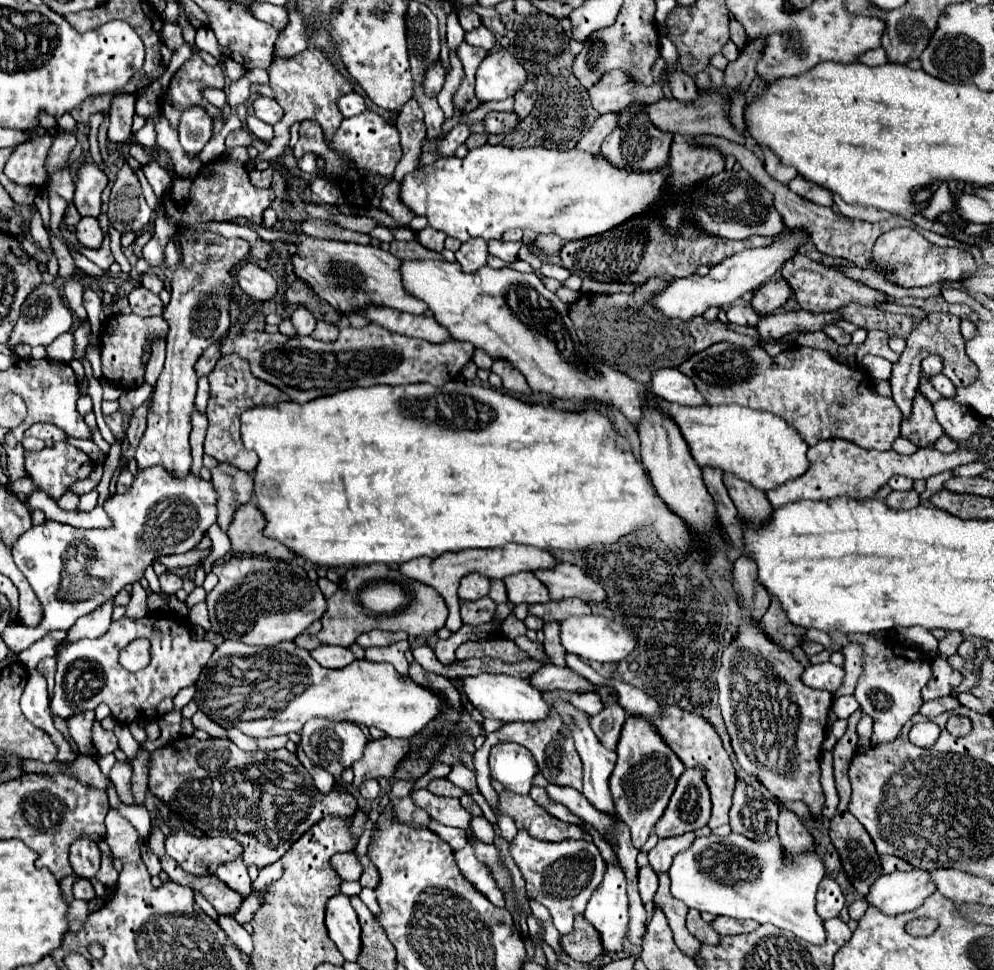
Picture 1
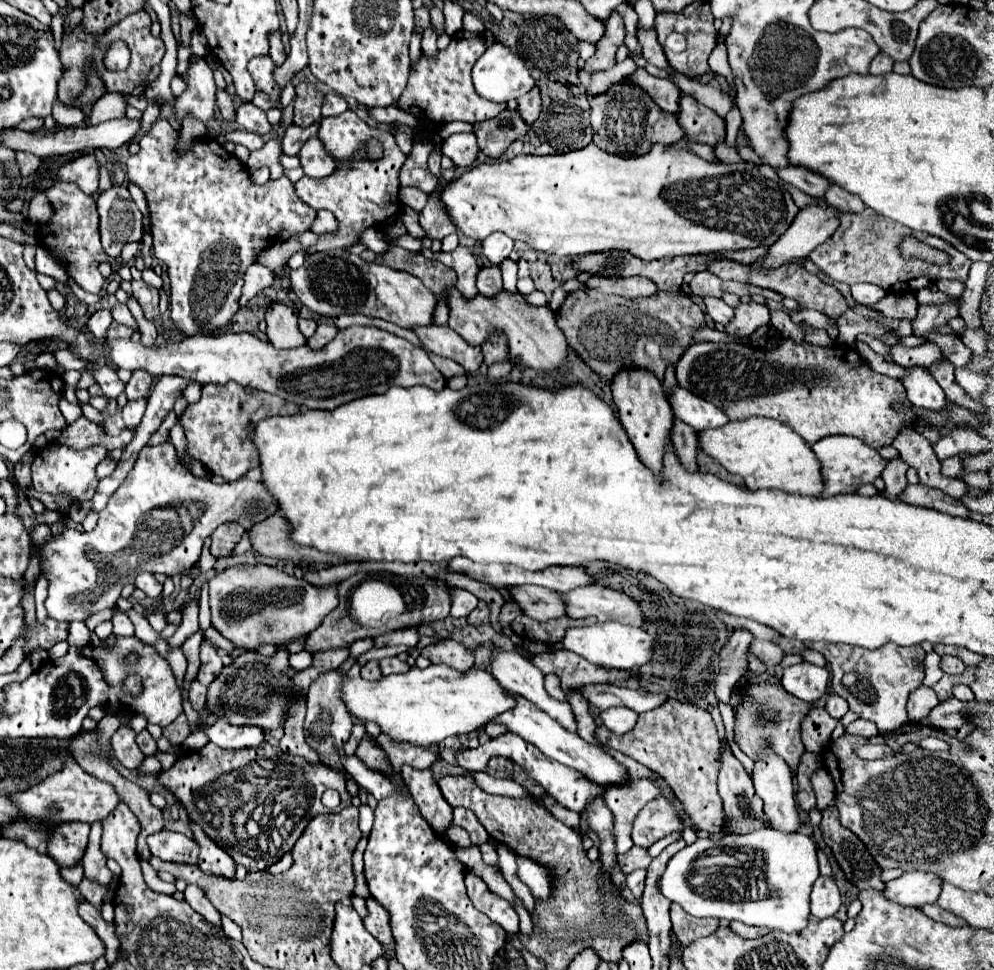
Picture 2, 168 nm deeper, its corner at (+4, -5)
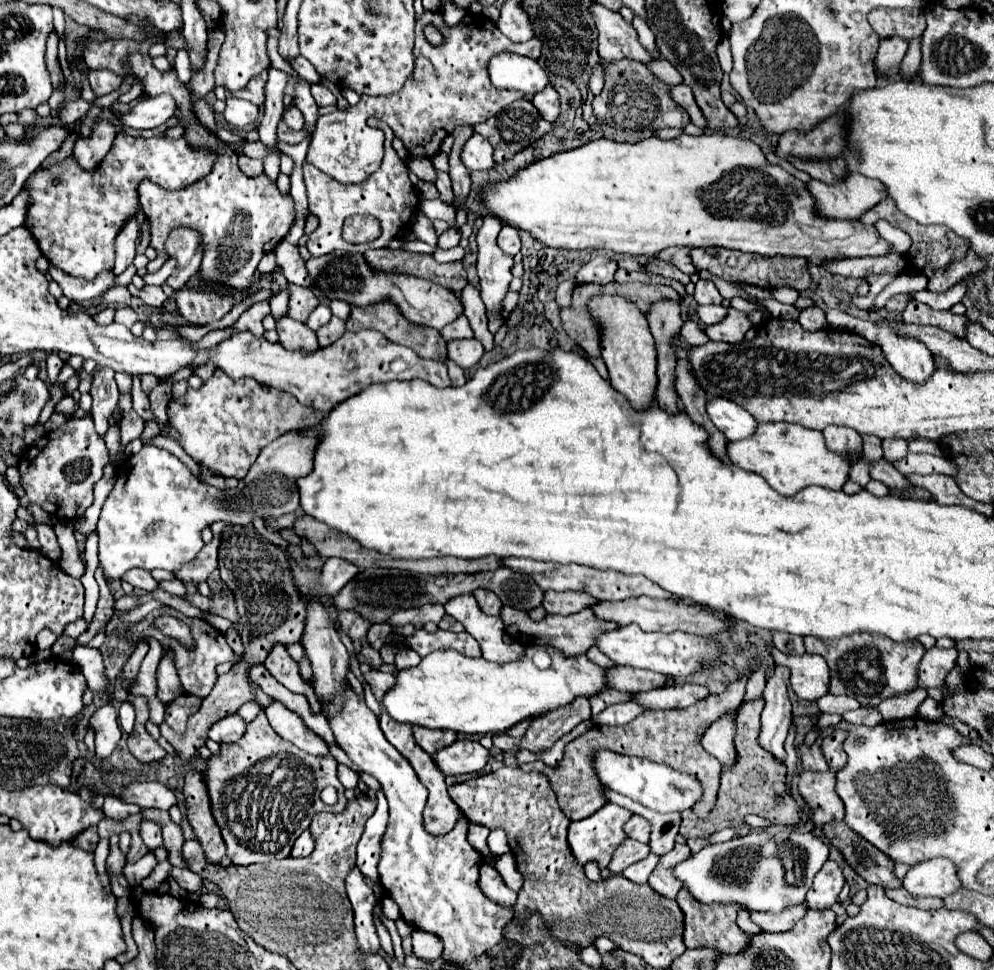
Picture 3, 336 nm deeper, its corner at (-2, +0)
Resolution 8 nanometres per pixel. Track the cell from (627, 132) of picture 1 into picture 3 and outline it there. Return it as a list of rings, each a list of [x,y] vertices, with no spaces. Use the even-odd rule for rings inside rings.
[[[636,60],[612,62],[604,68],[604,88],[594,98],[592,106],[604,130],[604,138],[614,142],[638,142],[654,136],[660,128],[684,128],[690,122],[686,110],[672,100],[670,86],[660,82],[644,64]]]

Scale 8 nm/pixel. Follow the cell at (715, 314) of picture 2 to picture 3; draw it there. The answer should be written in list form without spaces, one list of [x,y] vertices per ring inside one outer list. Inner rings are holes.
[[[698,280],[696,290],[694,290],[694,300],[698,304],[720,304],[722,296],[710,280]]]

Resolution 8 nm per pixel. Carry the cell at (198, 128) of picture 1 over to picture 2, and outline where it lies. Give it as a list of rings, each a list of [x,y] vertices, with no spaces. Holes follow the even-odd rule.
[[[198,57],[188,67],[186,83],[188,83],[188,89],[176,99],[176,105],[174,105],[174,119],[182,123],[184,117],[190,115],[202,123],[208,123],[214,117],[216,85],[214,85],[212,69],[204,59]]]

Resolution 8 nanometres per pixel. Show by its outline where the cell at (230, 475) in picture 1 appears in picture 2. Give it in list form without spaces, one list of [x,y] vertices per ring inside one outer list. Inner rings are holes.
[[[228,521],[226,525],[220,525],[214,533],[212,533],[212,547],[210,547],[210,551],[212,551],[212,555],[214,557],[218,557],[218,559],[222,559],[222,557],[228,557],[230,555],[230,551],[234,549],[234,545],[240,541],[240,537],[244,535],[244,527],[240,525],[240,523],[236,523],[236,521]]]

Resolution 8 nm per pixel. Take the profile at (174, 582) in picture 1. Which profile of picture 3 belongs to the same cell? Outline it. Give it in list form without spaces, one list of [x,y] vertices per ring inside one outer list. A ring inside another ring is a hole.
[[[132,568],[132,570],[128,570],[124,576],[122,576],[122,580],[126,580],[128,584],[132,584],[134,588],[142,588],[142,590],[148,590],[148,592],[152,592],[152,590],[156,590],[156,582],[154,582],[154,578],[150,576],[150,572],[146,572],[146,570],[142,570],[142,568]]]

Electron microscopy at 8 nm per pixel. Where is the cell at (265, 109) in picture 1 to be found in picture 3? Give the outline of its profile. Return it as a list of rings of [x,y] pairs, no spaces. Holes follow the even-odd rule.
[[[226,98],[226,110],[224,110],[224,120],[242,130],[242,128],[248,128],[252,124],[258,122],[258,116],[260,116],[260,108],[246,102],[246,100],[238,100],[238,98]]]

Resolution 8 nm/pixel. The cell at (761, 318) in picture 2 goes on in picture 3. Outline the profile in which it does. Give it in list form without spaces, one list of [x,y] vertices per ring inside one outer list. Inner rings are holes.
[[[730,308],[728,316],[712,326],[706,326],[704,332],[712,342],[728,342],[728,344],[738,344],[744,340],[744,334],[752,328],[744,312],[738,312]]]

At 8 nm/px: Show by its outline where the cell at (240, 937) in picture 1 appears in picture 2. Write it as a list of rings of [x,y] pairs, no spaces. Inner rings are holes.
[[[188,885],[186,887],[186,891],[184,891],[184,895],[186,895],[186,903],[190,903],[190,907],[196,911],[196,913],[200,913],[210,925],[214,925],[214,927],[222,927],[222,923],[220,923],[220,913],[212,907],[212,903],[206,899],[206,895],[204,895],[204,891],[200,889],[200,887],[196,887],[196,885]]]

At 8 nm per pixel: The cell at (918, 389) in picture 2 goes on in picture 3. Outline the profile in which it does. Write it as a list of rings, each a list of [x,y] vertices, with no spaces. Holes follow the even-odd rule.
[[[826,310],[824,312],[826,316],[826,322],[832,330],[840,330],[840,332],[854,332],[854,334],[860,334],[864,336],[866,340],[874,342],[876,346],[880,346],[884,358],[890,362],[890,366],[904,378],[908,380],[916,380],[916,382],[922,382],[926,378],[930,378],[930,372],[934,372],[934,360],[932,360],[932,352],[920,342],[920,340],[914,340],[912,336],[904,336],[904,334],[898,334],[894,326],[890,324],[872,324],[872,322],[866,322],[866,320],[860,320],[860,318],[854,318],[842,310]]]

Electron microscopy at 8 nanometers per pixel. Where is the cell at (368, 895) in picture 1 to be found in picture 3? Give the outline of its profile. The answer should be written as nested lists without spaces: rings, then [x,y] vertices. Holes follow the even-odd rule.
[[[386,896],[384,900],[382,900],[382,908],[384,908],[384,914],[386,914],[386,918],[390,918],[390,920],[398,920],[400,918],[400,910],[398,910],[398,904],[390,898],[390,896]]]

